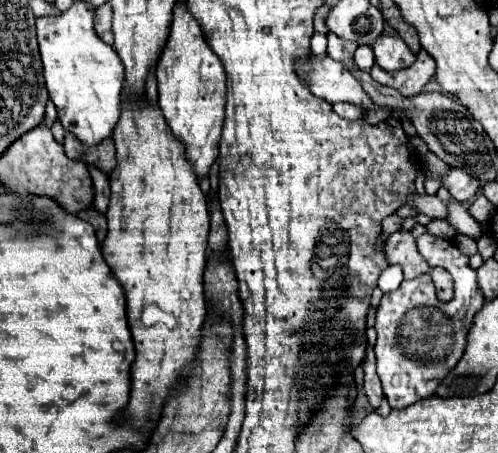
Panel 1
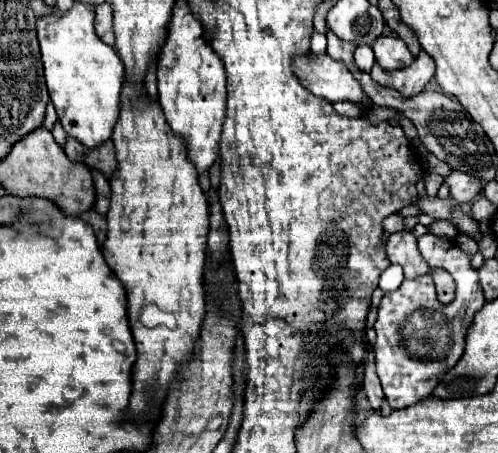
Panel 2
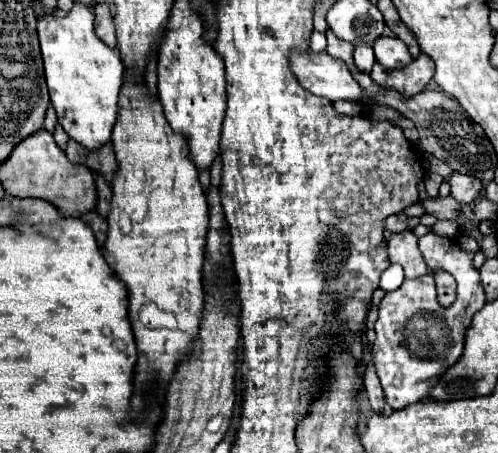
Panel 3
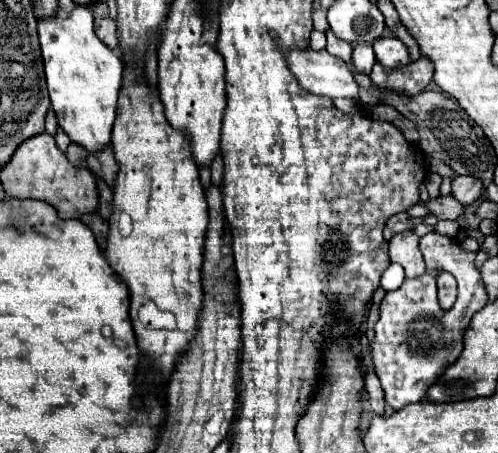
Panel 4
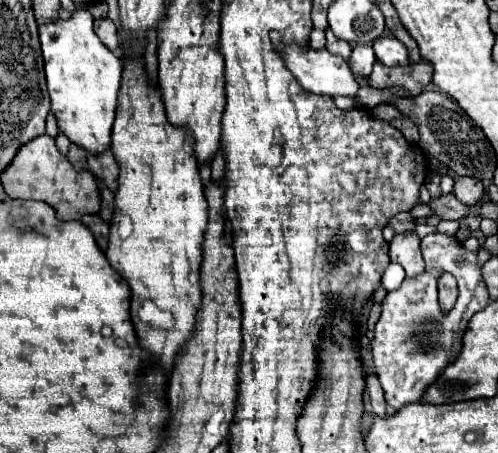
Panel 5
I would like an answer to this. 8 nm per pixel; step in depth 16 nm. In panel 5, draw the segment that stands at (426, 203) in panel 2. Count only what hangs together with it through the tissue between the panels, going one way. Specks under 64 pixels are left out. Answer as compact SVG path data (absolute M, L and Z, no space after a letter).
M446 194L446 196L440 196L440 198L434 198L430 202L432 210L442 218L442 220L462 220L470 214L470 208L464 206L460 200L456 200L456 196L452 194Z

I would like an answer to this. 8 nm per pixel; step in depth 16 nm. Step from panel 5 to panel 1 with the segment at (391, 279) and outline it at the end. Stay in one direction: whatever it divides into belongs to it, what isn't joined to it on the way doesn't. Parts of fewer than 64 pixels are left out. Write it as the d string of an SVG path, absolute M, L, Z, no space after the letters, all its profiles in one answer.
M388 266L378 278L378 288L382 292L390 292L390 290L396 290L402 284L402 280L404 280L402 268L400 266Z

